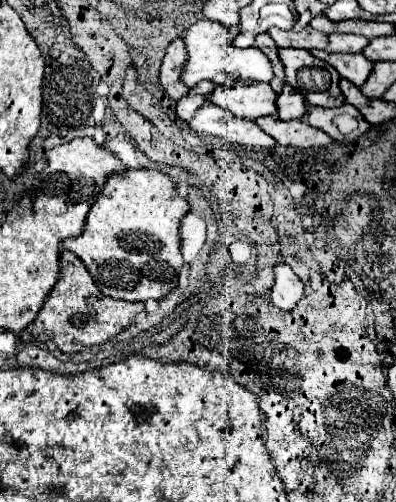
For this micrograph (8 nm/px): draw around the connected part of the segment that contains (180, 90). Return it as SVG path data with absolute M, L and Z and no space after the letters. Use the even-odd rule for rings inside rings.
M175 39L169 47L167 53L161 61L161 71L159 71L159 83L163 85L165 93L171 99L181 99L189 87L179 83L179 75L181 75L181 63L185 63L185 47L181 39Z

